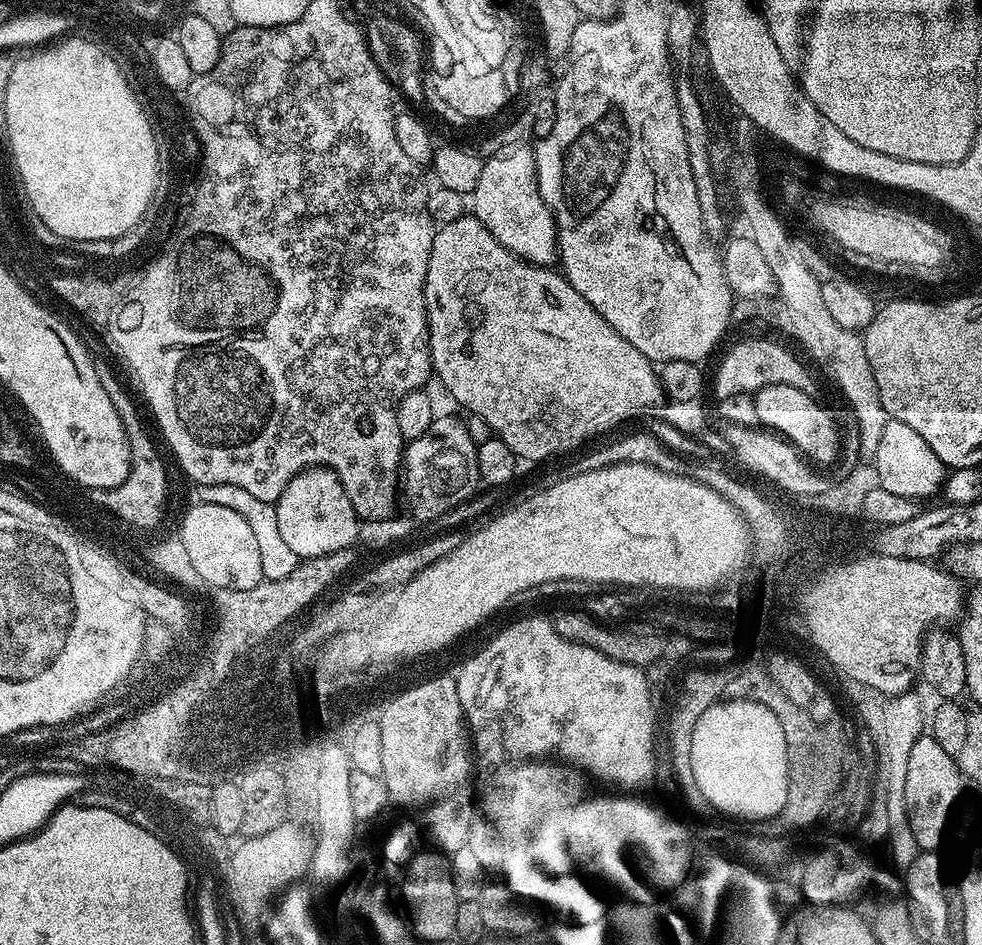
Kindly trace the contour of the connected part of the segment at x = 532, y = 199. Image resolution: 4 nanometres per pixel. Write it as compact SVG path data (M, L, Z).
M531 143L502 145L484 160L478 186L470 194L470 212L502 246L523 260L548 266L557 259L556 223L536 181L536 153Z

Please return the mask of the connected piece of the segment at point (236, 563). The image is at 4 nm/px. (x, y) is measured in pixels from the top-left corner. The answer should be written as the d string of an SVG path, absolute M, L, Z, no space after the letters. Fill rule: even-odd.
M196 502L196 505L180 520L178 535L186 546L190 565L197 570L209 589L230 587L248 590L264 579L258 541L250 525L235 510L227 506Z

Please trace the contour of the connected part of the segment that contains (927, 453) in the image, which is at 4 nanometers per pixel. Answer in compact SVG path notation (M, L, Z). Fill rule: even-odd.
M889 419L888 425L882 430L882 438L878 438L878 450L876 451L874 465L880 479L879 487L885 488L891 494L898 494L902 498L915 502L922 501L923 496L932 496L934 494L936 496L941 491L941 485L946 477L943 462L930 450L930 446L926 446L924 439L912 427L906 426L906 422L898 422L893 419Z

